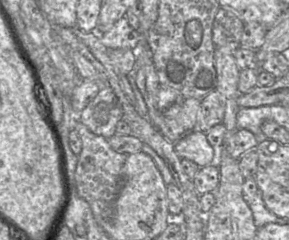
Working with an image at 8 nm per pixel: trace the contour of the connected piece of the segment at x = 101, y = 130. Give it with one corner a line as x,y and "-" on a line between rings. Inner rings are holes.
109,86
102,88
95,98
77,114
77,119
92,133
105,138
116,134
116,124
122,117
120,102

